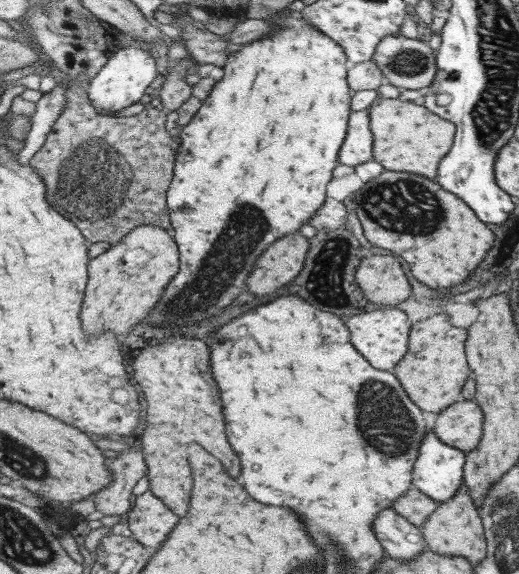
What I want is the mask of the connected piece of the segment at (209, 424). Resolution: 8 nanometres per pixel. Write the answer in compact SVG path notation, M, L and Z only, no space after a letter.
M185 336L166 339L164 343L141 350L134 359L133 377L141 386L147 403L146 435L143 449L146 449L146 461L149 464L150 490L160 499L170 503L172 511L186 517L190 509L192 497L192 467L188 461L188 445L200 443L212 455L218 455L230 475L240 475L240 457L232 449L226 437L224 423L224 407L218 391L218 383L214 381L213 370L210 367L210 349L204 341Z

